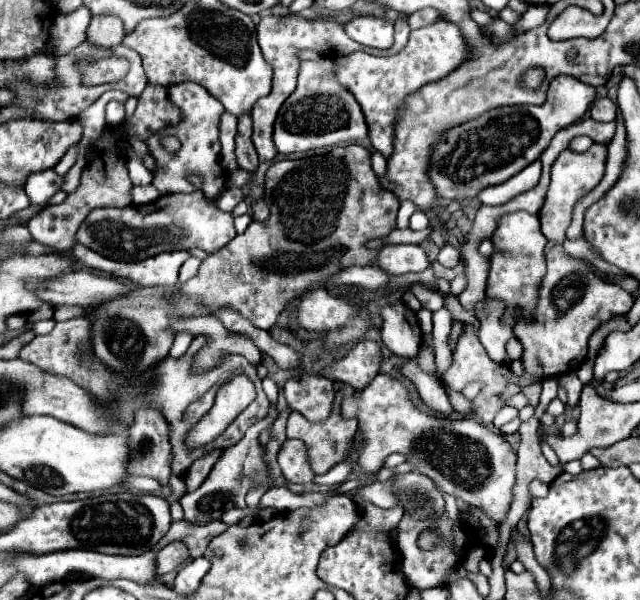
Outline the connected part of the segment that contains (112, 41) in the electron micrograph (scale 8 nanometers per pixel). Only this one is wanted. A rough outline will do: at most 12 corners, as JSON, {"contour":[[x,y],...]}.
{"contour":[[91,18],[87,42],[113,48],[125,36],[119,18]]}

